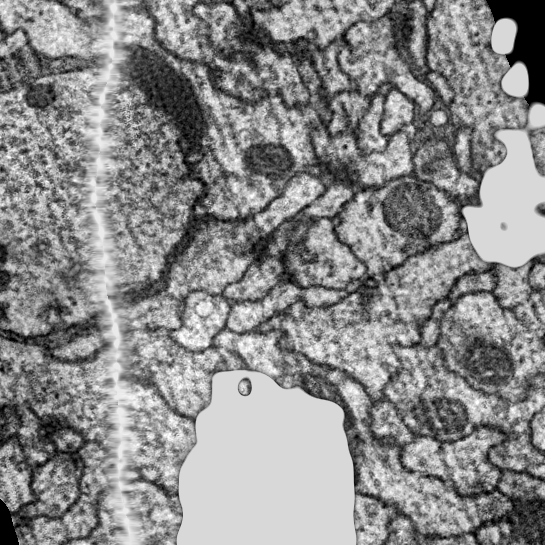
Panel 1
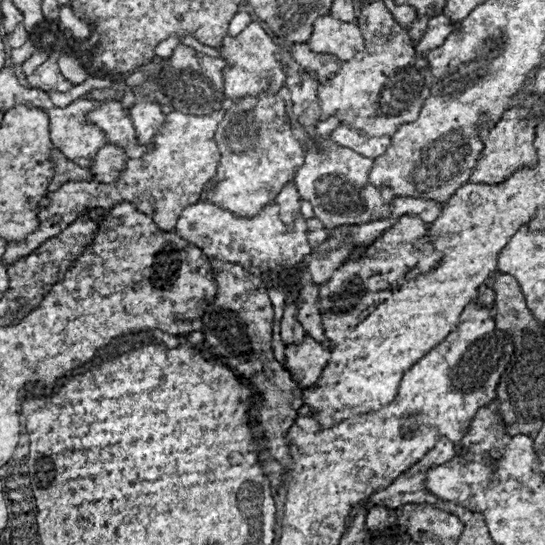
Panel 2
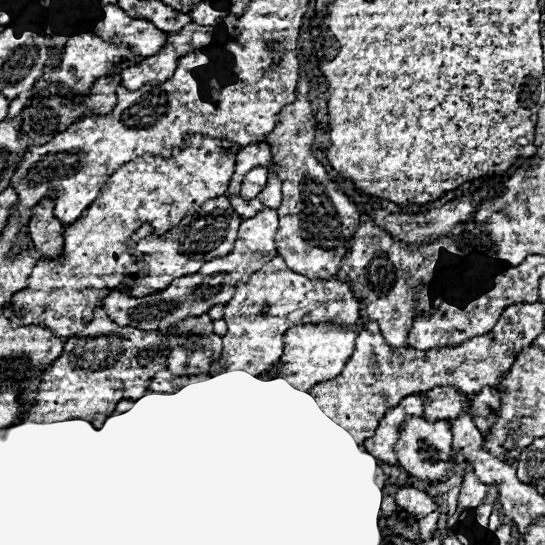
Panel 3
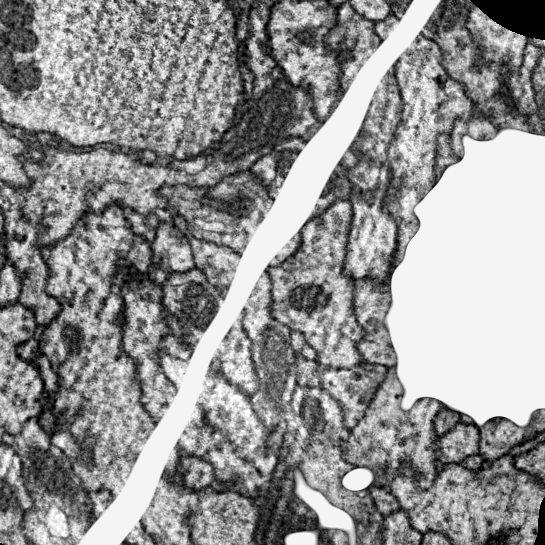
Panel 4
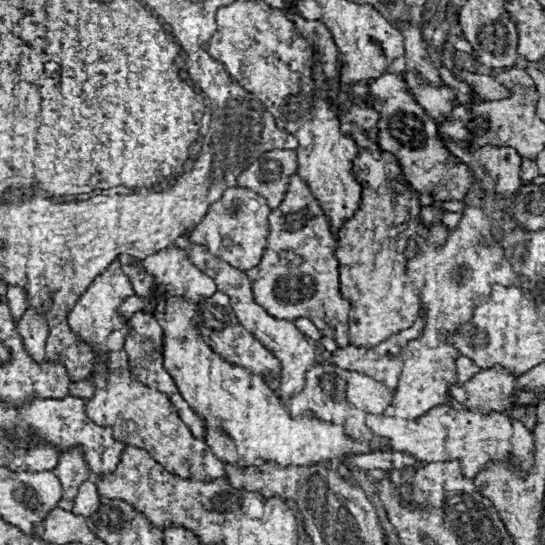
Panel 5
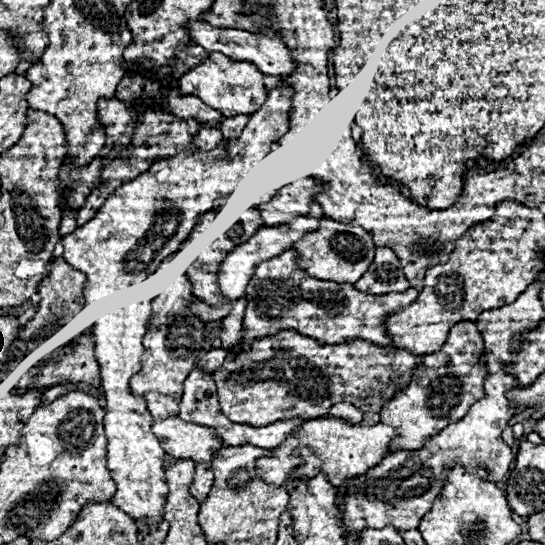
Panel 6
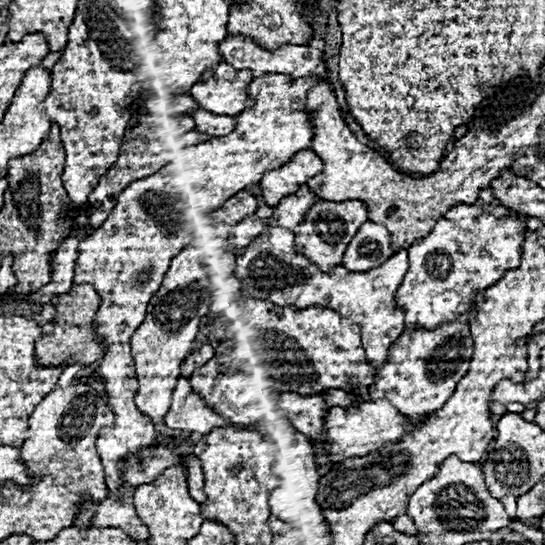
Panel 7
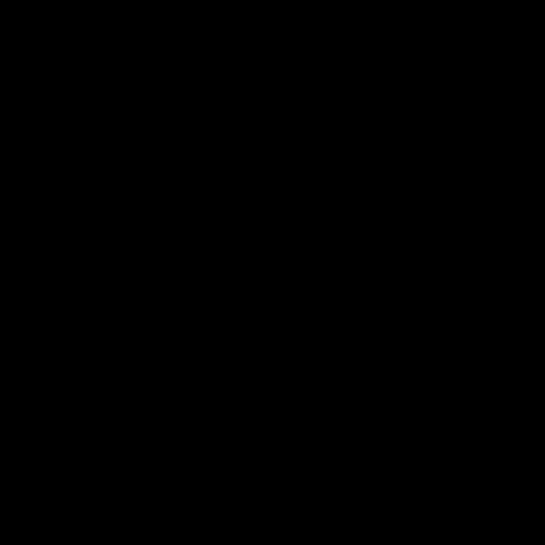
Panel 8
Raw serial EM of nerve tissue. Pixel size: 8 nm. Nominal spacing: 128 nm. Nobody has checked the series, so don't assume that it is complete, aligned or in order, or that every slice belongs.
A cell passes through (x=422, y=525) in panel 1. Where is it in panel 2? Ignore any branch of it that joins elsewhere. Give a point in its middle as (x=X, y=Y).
(x=362, y=373)

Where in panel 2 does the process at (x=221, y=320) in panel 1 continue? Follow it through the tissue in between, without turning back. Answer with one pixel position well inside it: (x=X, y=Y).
(x=305, y=360)

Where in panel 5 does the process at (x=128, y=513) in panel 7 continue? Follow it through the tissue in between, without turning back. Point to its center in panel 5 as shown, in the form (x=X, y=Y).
(x=528, y=414)

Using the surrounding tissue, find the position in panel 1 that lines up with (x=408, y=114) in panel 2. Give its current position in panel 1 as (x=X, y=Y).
(x=457, y=365)

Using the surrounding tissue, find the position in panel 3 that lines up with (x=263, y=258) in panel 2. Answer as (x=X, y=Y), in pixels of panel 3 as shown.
(x=280, y=288)

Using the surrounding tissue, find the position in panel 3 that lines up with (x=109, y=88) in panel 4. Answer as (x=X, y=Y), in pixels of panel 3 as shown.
(x=388, y=59)

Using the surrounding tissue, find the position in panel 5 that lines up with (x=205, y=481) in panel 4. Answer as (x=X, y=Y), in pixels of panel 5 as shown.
(x=250, y=488)

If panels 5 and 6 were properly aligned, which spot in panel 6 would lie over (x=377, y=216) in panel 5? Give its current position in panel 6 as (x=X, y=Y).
(x=347, y=381)

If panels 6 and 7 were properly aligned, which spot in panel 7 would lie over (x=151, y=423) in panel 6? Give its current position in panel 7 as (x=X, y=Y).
(x=145, y=419)

